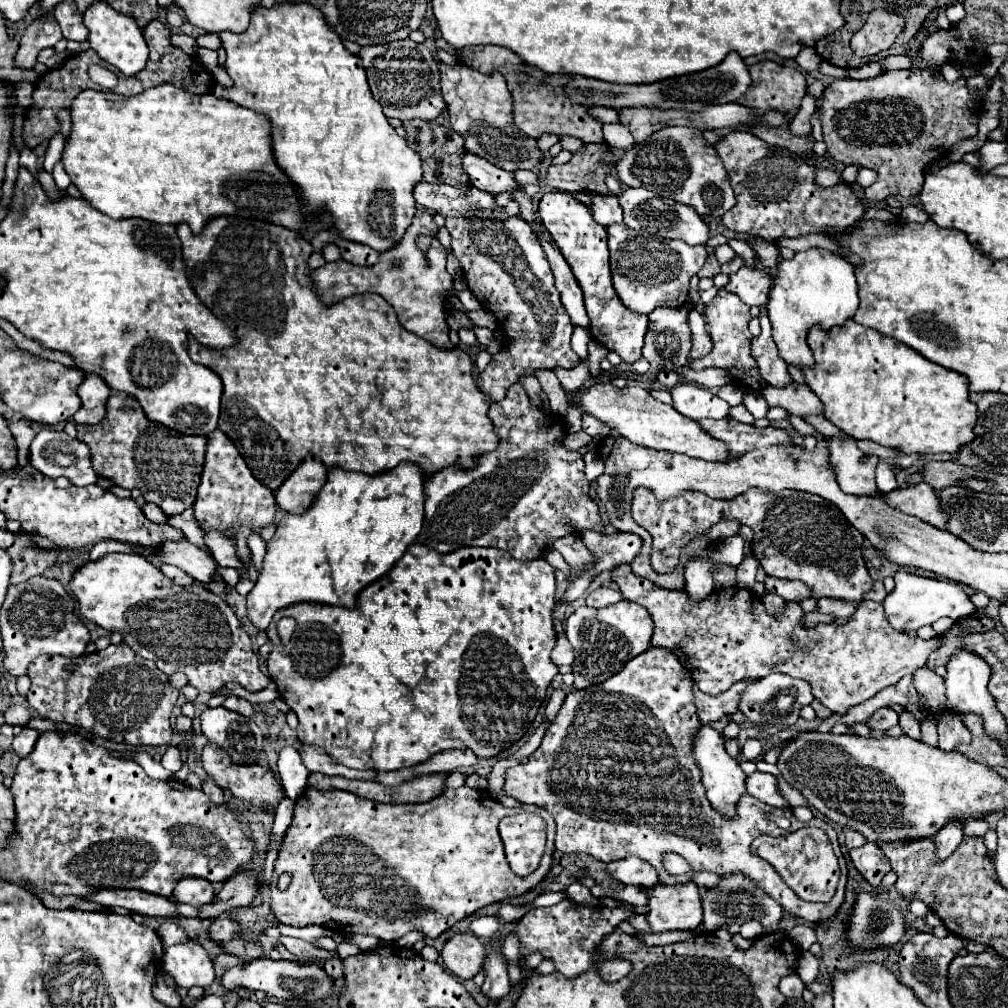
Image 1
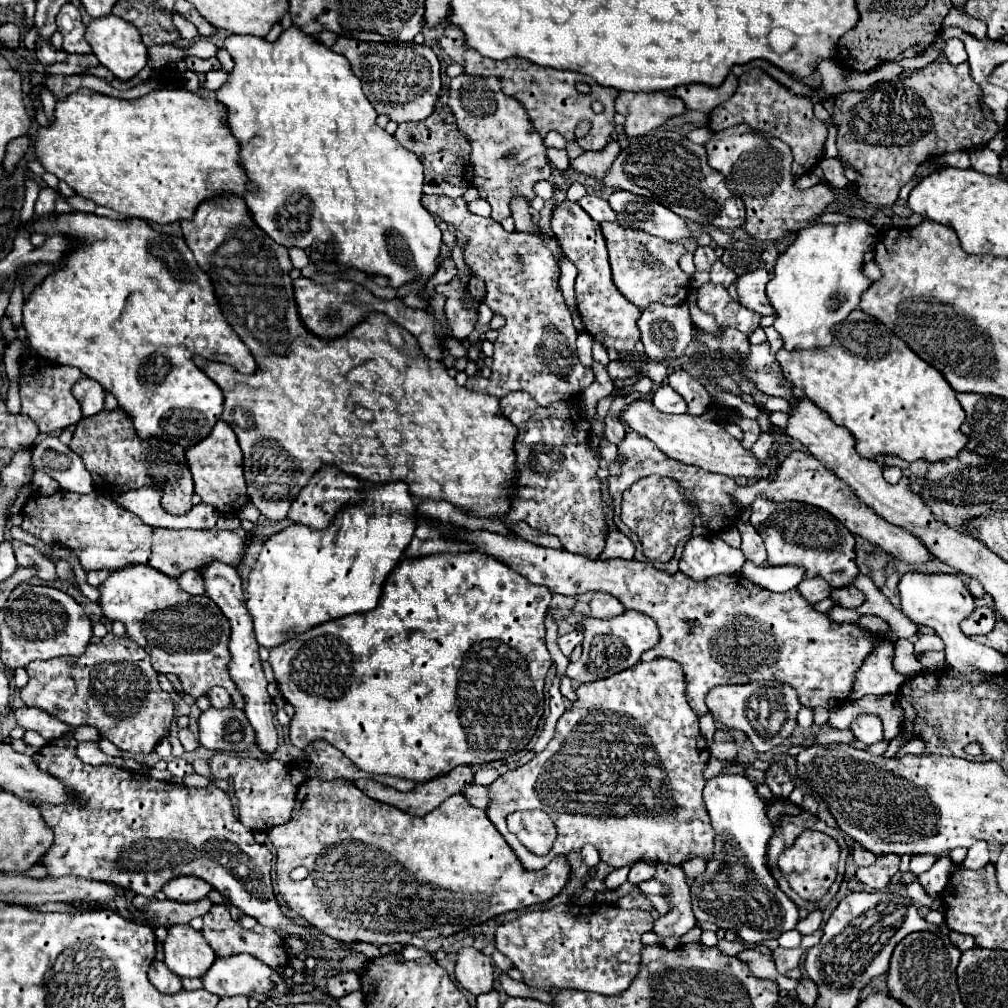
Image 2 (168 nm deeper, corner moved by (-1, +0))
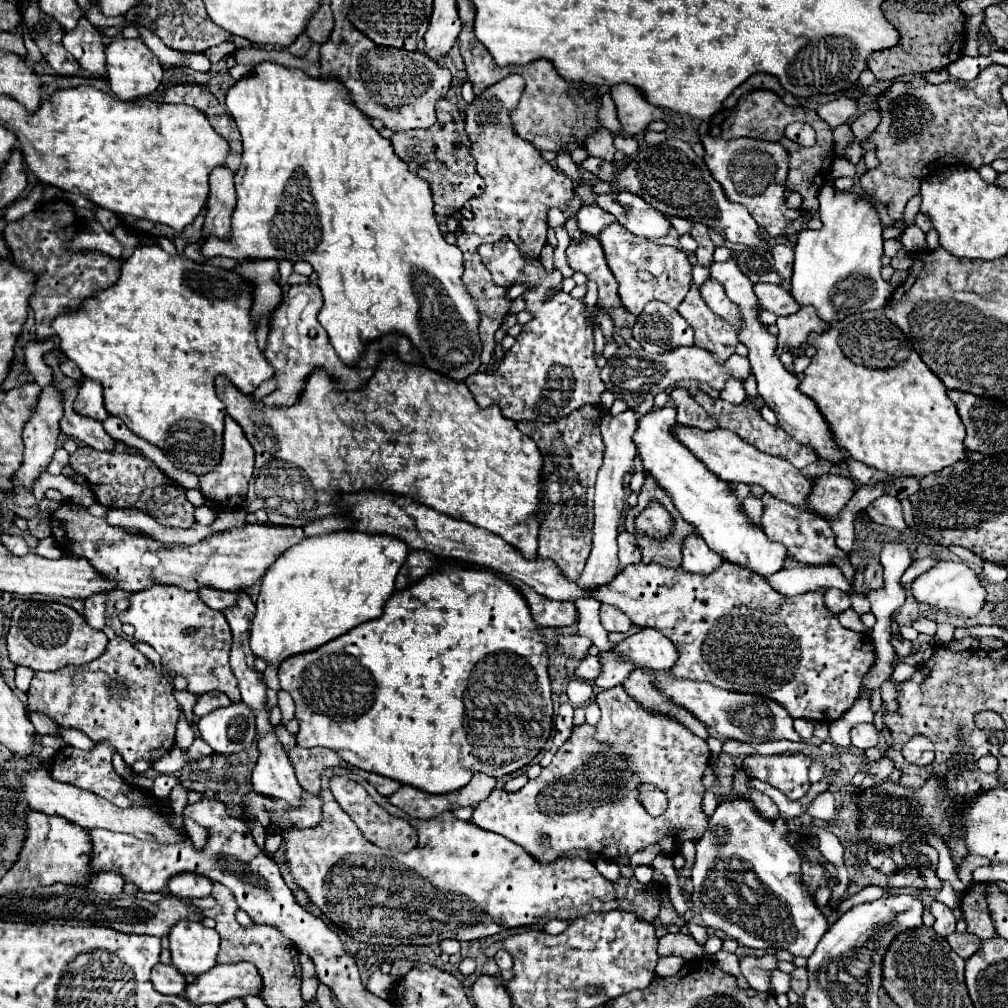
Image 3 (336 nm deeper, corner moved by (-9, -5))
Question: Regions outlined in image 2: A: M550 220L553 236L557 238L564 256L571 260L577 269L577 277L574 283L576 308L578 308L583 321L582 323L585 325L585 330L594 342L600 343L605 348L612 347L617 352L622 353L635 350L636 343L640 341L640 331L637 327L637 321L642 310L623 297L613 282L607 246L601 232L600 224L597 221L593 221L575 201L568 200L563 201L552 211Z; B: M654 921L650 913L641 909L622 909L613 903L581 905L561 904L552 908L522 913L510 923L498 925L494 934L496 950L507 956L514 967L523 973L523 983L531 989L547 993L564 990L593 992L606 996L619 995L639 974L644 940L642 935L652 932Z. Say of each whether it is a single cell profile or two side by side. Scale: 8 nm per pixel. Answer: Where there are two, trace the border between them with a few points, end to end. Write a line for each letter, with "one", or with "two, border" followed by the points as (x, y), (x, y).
A: one
B: one

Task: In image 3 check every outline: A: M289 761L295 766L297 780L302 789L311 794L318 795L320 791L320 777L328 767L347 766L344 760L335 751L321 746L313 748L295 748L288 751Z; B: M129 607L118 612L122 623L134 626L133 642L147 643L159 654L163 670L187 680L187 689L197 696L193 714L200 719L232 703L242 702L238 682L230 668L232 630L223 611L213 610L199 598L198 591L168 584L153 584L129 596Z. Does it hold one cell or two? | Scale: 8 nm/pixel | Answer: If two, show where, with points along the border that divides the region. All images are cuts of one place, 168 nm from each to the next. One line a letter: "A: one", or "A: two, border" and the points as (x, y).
A: one
B: two, border (198, 697), (206, 691), (217, 689), (223, 692), (232, 702)

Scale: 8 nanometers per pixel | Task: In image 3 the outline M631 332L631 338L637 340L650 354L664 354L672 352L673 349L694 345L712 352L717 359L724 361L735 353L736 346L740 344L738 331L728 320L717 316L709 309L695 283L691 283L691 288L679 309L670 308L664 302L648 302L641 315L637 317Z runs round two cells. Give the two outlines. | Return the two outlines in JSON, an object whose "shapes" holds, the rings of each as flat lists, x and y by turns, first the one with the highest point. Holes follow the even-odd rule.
{"shapes":[[[691,283,678,311,693,328,694,346,712,352,720,361,735,353,736,346,740,344,738,331,728,320,709,309,695,283]],[[648,302,632,328,632,339,650,354,664,354,694,345,694,331,678,309,664,302]]]}

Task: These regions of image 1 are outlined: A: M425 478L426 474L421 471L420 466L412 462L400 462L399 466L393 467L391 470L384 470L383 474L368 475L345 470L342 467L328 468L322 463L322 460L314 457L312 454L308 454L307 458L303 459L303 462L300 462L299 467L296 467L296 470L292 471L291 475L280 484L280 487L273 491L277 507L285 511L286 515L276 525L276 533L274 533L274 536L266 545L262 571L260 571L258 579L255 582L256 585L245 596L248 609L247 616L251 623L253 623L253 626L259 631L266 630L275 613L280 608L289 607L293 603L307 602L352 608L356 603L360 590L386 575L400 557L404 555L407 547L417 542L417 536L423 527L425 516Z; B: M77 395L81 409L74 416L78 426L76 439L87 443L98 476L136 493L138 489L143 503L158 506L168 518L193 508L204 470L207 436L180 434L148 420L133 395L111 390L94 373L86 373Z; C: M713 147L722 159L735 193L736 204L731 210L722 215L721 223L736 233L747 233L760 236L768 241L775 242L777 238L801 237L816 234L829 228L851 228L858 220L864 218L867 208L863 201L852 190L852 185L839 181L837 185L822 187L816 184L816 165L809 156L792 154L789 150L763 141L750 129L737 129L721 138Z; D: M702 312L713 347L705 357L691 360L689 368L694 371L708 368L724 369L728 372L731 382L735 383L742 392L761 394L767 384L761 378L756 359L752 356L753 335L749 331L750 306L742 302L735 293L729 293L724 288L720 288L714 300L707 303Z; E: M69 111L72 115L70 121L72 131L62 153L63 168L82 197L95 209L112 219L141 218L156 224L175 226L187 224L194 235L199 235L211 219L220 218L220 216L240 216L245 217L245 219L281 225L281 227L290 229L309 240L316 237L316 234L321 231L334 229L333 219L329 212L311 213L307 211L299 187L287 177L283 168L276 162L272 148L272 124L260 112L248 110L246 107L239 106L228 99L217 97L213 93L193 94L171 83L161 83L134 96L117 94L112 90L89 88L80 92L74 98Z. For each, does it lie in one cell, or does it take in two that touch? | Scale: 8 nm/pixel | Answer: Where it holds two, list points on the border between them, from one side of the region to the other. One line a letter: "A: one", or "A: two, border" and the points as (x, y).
A: two, border (328, 468), (325, 482), (310, 504), (299, 513), (286, 513)
B: two, border (111, 390), (105, 402), (106, 410), (104, 416), (98, 422), (93, 424), (77, 423)
C: one
D: one
E: one

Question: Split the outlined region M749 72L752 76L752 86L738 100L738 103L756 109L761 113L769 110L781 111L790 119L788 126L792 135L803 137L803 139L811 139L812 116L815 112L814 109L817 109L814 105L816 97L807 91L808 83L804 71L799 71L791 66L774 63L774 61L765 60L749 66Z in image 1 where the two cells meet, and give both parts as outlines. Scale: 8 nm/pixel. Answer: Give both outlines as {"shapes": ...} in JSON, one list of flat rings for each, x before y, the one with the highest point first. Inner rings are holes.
{"shapes":[[[765,60,749,66,749,72,752,76,752,86,738,100,738,103,756,109,761,113,769,110,777,110,785,113,789,119,794,118,801,107,802,98,808,92,808,83,804,71,799,71,791,66,774,63,774,61]],[[811,92,805,93,805,97,802,98,801,107,794,118,790,119,788,124,789,131,792,135,797,137,803,137,803,139,812,138,812,116,814,115,816,97]]]}

